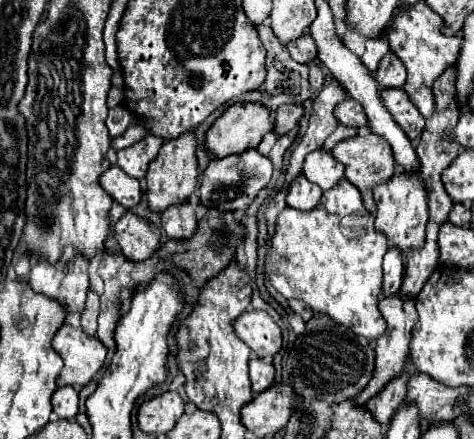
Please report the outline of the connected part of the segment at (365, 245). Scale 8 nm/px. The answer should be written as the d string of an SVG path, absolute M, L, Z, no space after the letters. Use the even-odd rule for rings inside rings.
M341 178L333 190L323 192L319 206L311 212L299 212L287 208L277 220L277 232L271 240L271 250L267 252L265 272L277 292L285 298L303 300L313 312L327 314L337 324L349 326L355 334L365 336L367 340L377 340L385 334L385 318L381 316L377 304L383 294L383 256L389 244L385 234L373 226L373 216L365 210L359 190L347 180Z

